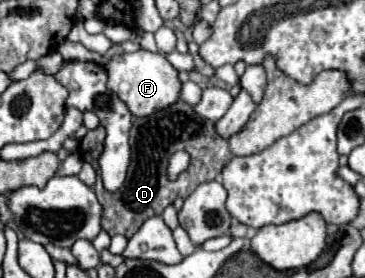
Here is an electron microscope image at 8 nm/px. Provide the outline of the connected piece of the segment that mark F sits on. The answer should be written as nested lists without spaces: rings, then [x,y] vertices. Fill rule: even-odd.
[[[138,49],[134,53],[118,55],[106,65],[106,73],[108,73],[108,87],[116,91],[120,99],[124,99],[124,103],[136,117],[152,115],[164,107],[170,107],[180,97],[182,83],[178,81],[178,71],[168,63],[168,59],[162,53]]]

